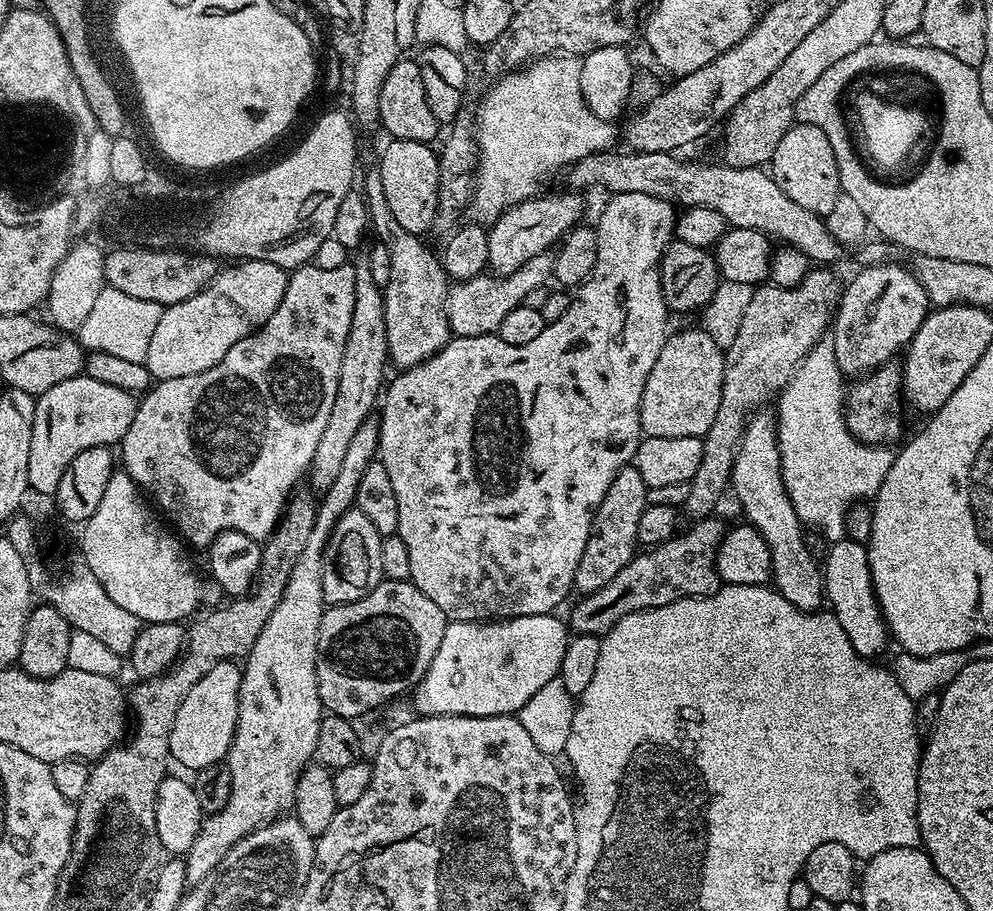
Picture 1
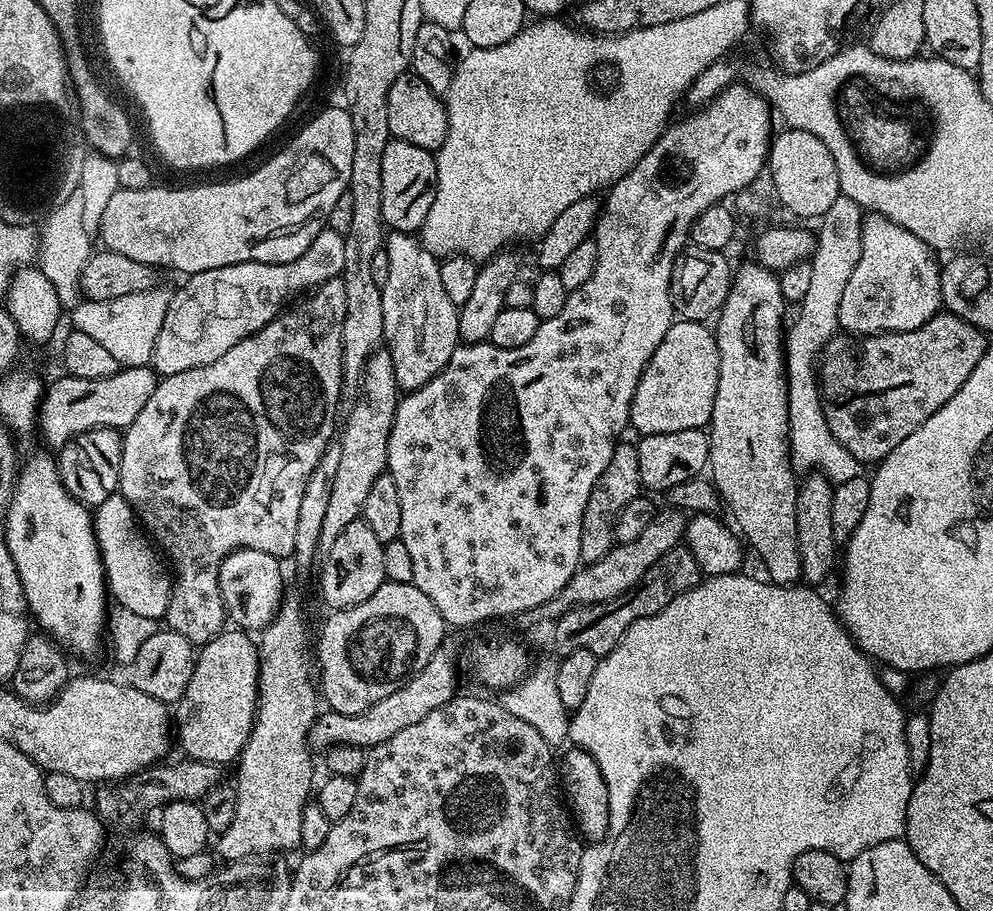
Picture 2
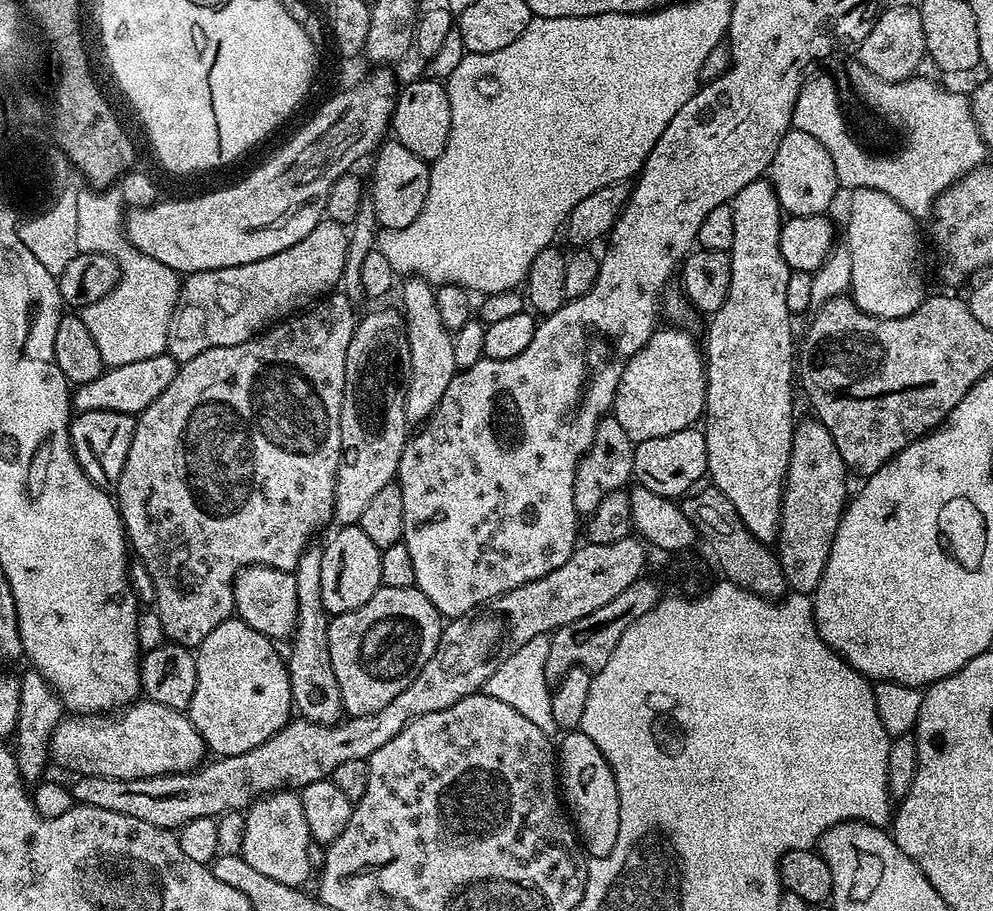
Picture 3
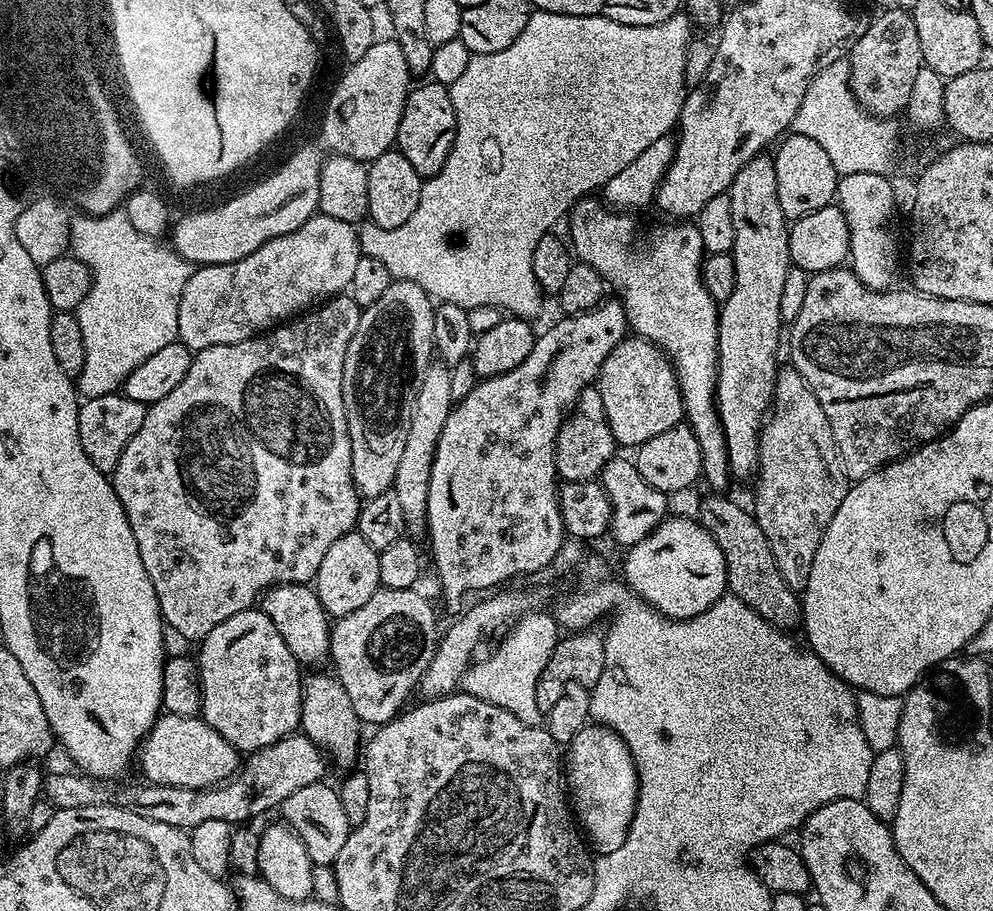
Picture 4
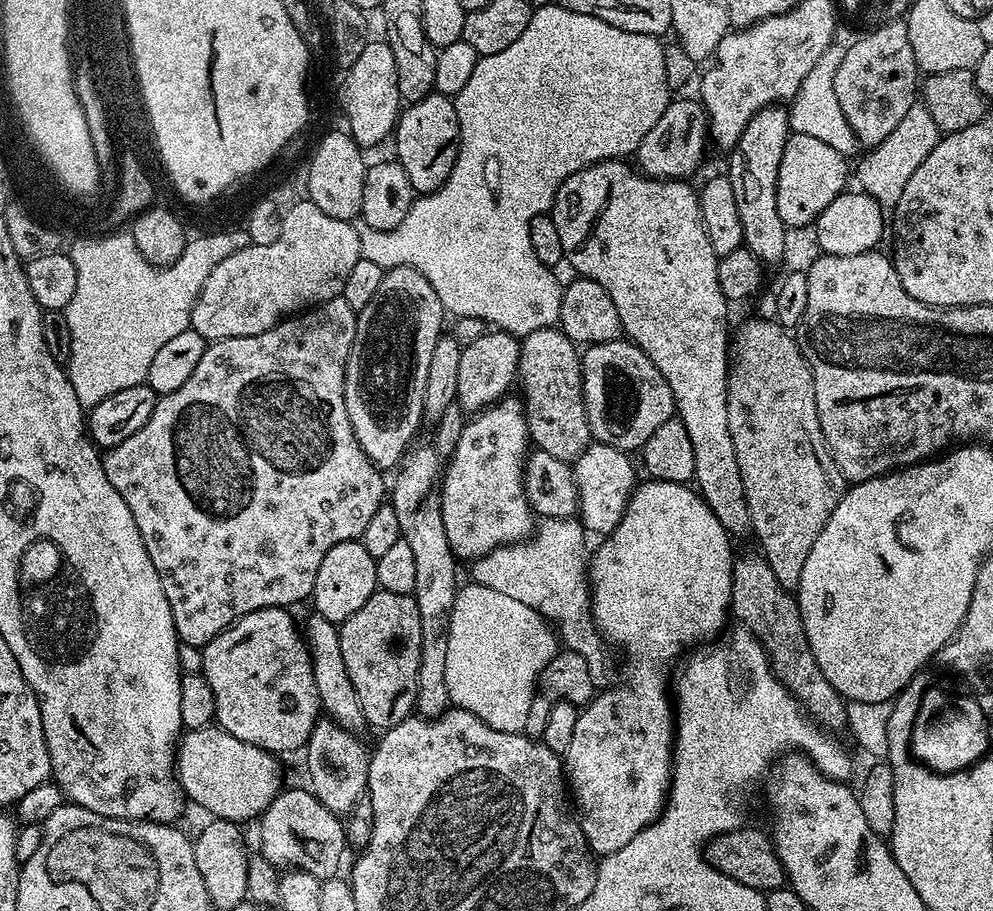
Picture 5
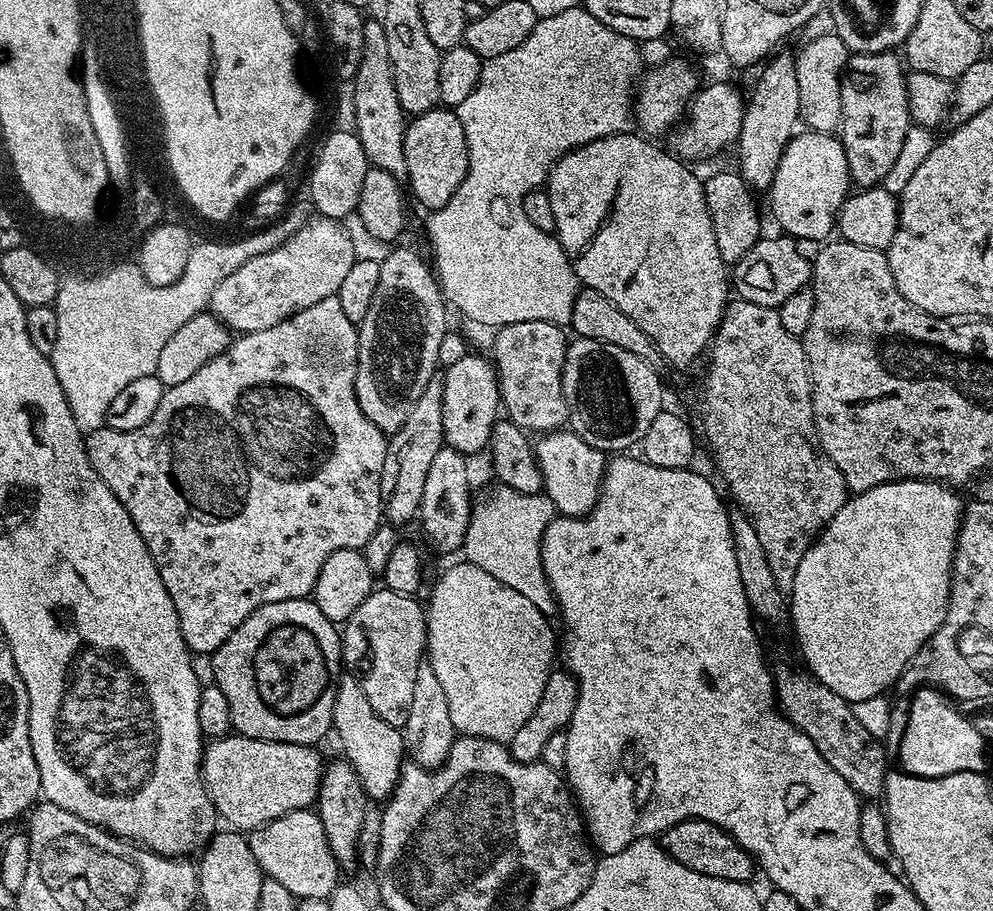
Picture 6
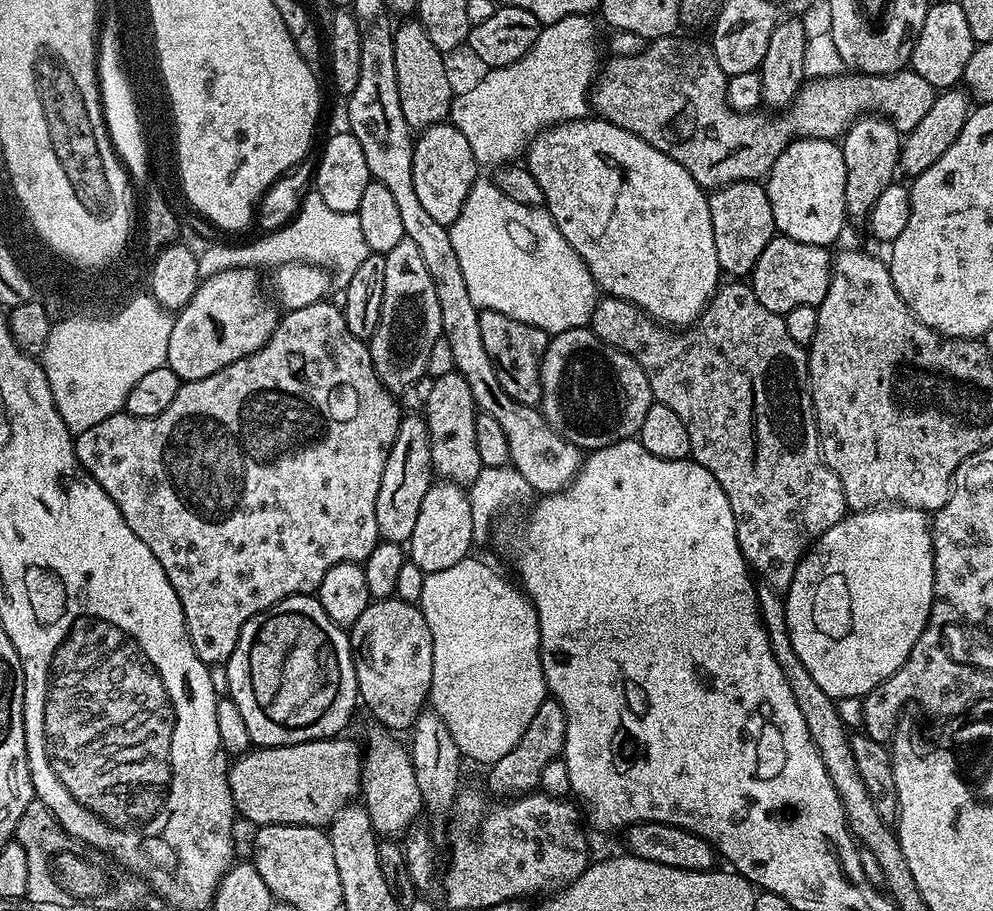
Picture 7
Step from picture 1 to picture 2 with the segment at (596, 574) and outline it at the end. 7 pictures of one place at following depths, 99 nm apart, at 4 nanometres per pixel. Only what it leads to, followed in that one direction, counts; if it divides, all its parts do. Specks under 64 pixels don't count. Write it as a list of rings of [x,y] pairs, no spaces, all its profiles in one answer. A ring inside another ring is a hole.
[[[617,443],[610,458],[610,466],[602,470],[602,478],[590,490],[586,510],[582,514],[582,538],[580,539],[580,558],[584,564],[593,564],[605,556],[614,547],[613,525],[620,512],[631,499],[641,495],[640,471],[638,470],[638,450],[635,443]]]

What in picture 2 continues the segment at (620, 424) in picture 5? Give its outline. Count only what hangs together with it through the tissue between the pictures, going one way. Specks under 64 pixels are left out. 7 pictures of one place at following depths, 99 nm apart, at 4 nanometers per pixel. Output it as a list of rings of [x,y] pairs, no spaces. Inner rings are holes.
[[[677,319],[666,330],[666,338],[658,342],[658,350],[654,350],[634,390],[628,415],[631,427],[636,427],[640,436],[704,428],[712,419],[719,373],[715,331],[699,320]]]

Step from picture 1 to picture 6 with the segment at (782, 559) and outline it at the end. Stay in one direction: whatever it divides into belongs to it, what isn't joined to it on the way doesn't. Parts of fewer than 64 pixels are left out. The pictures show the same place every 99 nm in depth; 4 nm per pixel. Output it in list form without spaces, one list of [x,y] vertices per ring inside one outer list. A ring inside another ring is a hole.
[[[777,51],[759,69],[760,77],[752,88],[752,96],[750,92],[747,97],[742,130],[734,145],[736,156],[740,159],[740,165],[738,165],[740,177],[757,193],[767,193],[771,189],[772,179],[778,170],[778,162],[792,137],[797,135],[798,125],[801,123],[796,57],[791,51],[789,53],[784,51]]]

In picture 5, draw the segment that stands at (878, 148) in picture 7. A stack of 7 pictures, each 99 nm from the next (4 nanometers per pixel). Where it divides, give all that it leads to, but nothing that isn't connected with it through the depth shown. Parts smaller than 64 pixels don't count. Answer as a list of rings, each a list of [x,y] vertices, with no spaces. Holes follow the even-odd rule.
[[[903,19],[877,23],[873,32],[865,34],[847,49],[843,49],[834,74],[834,98],[846,114],[857,145],[871,150],[883,142],[902,121],[912,104],[918,100],[918,69],[914,50],[910,47],[910,34]]]

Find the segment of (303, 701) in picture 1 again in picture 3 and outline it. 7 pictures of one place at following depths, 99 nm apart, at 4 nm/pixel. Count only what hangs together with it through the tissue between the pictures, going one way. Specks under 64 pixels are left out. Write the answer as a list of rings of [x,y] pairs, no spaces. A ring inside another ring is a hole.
[[[380,308],[369,316],[361,315],[350,338],[350,350],[346,350],[346,382],[340,415],[340,465],[336,475],[334,509],[335,523],[340,526],[359,525],[366,506],[382,491],[382,486],[397,479],[402,450],[410,439],[410,425],[406,418],[410,342],[403,311],[393,308]],[[281,790],[261,796],[247,809],[246,838],[242,838],[240,855],[258,870],[258,874],[266,874],[266,878],[274,878],[274,882],[282,882],[291,888],[304,886],[308,875],[314,872],[307,861],[307,848],[313,843],[302,802],[295,791]]]

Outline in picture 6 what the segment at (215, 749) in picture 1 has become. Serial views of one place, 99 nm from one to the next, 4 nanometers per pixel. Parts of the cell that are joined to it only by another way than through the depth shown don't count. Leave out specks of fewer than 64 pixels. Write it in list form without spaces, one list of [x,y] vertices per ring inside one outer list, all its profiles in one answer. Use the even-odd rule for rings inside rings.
[[[305,598],[303,600],[287,600],[286,602],[270,602],[263,604],[258,610],[254,610],[254,614],[250,614],[246,618],[246,622],[242,622],[242,626],[238,626],[238,630],[234,630],[234,634],[230,634],[230,638],[226,638],[226,642],[222,642],[222,646],[218,646],[218,650],[211,653],[212,665],[214,666],[214,674],[216,675],[215,684],[220,687],[222,694],[226,694],[226,702],[230,702],[230,718],[232,719],[232,727],[237,733],[246,738],[258,738],[259,740],[273,740],[274,742],[286,742],[287,744],[306,744],[309,746],[319,745],[319,740],[324,735],[333,731],[332,715],[334,714],[334,698],[336,697],[336,685],[340,683],[342,675],[342,636],[338,631],[337,625],[330,622],[330,618],[326,618],[326,614],[322,614],[322,610],[318,610],[315,599]]]

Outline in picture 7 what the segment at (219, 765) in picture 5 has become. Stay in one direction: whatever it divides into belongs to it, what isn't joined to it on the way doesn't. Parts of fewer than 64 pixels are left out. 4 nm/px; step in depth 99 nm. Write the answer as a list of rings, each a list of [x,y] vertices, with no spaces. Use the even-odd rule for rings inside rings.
[[[345,738],[311,740],[301,744],[287,744],[277,748],[253,747],[243,756],[235,757],[228,769],[228,785],[237,813],[244,816],[252,826],[262,824],[305,824],[323,829],[347,804],[361,795],[360,765],[362,748],[358,743]]]

